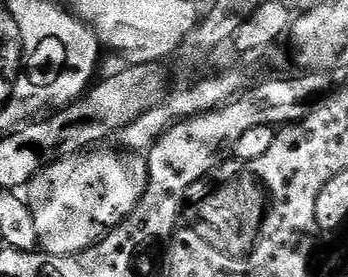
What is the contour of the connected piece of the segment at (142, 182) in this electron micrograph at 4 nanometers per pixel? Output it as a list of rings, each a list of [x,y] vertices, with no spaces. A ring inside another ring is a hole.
[[[87,149],[67,159],[56,159],[35,175],[24,188],[24,198],[36,223],[39,248],[47,255],[75,255],[97,243],[136,209],[148,185],[148,165],[141,154],[121,149]]]

